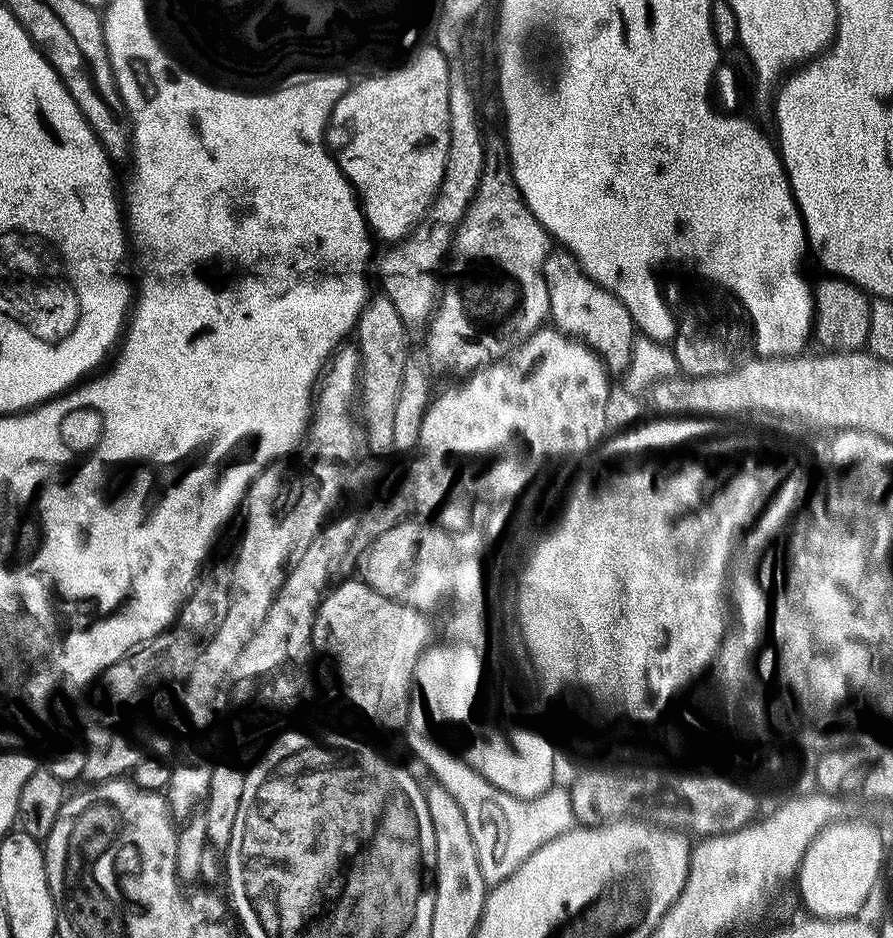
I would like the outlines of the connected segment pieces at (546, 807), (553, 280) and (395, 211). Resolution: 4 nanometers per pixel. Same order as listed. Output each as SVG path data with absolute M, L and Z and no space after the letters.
M424 720L409 722L408 744L417 758L432 771L431 779L444 787L461 807L486 885L501 884L518 870L518 866L522 866L522 862L526 862L526 858L530 858L530 854L573 827L570 798L563 787L553 786L529 800L519 800L517 796L506 794L482 778L482 774L475 772L455 751L447 752L432 737L429 721Z
M567 250L549 252L544 263L544 277L548 283L548 311L554 327L560 332L566 333L567 336L571 336L572 339L580 340L591 352L596 353L609 373L623 373L633 356L634 343L632 344L632 335L637 335L638 332L624 303L613 292L607 292L595 280L589 278L584 273L584 267L580 265L579 260Z
M421 46L399 66L353 84L336 104L335 119L345 120L352 131L348 136L348 145L338 152L338 163L344 176L356 189L369 229L379 239L381 236L389 242L401 241L426 214L439 190L450 146L449 71L449 57L439 48Z

